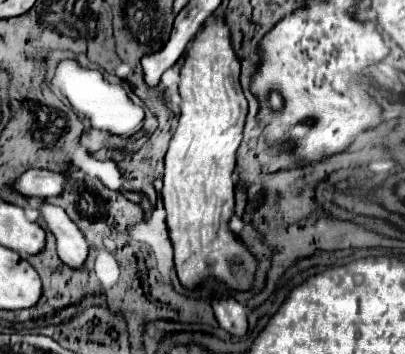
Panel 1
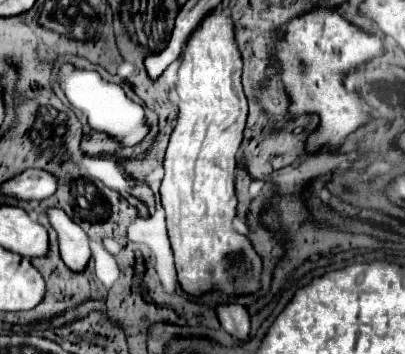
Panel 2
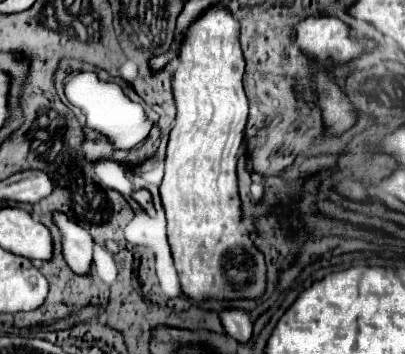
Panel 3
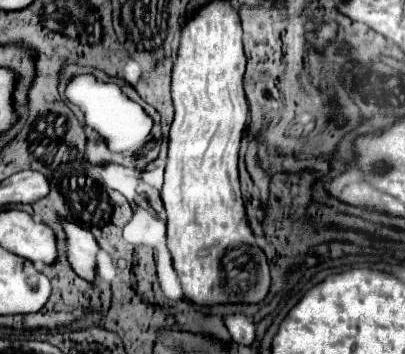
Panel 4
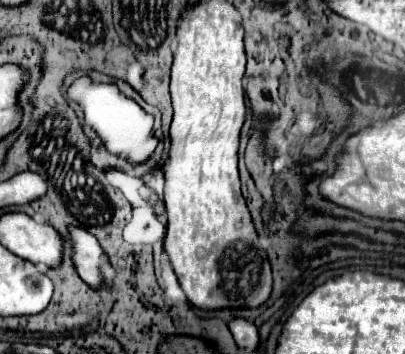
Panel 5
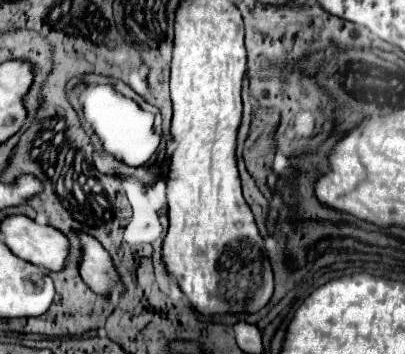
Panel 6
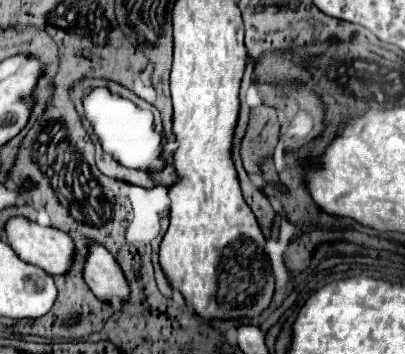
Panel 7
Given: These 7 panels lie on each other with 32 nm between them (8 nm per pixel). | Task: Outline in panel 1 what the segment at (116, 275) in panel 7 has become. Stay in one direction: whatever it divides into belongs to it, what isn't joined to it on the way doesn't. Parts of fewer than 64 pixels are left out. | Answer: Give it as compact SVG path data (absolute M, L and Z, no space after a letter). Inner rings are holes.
M40 202L38 212L56 238L56 252L60 260L68 266L84 264L88 256L88 242L76 224L72 224L68 214L60 206L52 206L48 202Z

